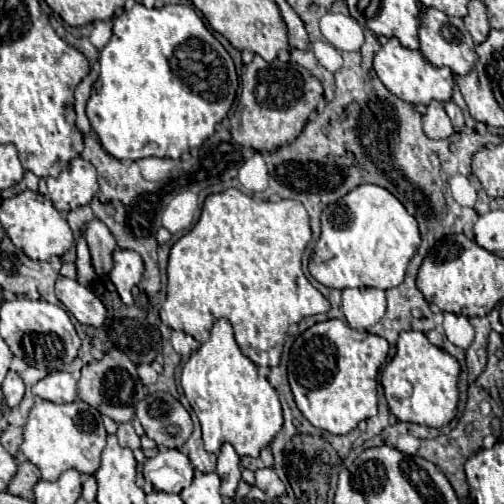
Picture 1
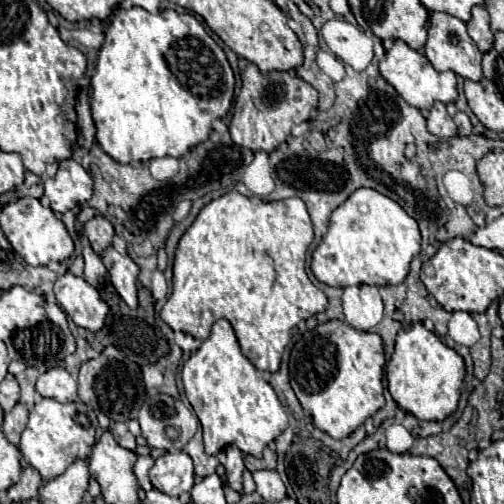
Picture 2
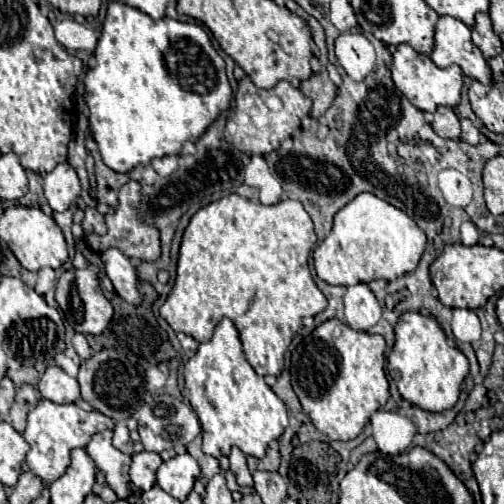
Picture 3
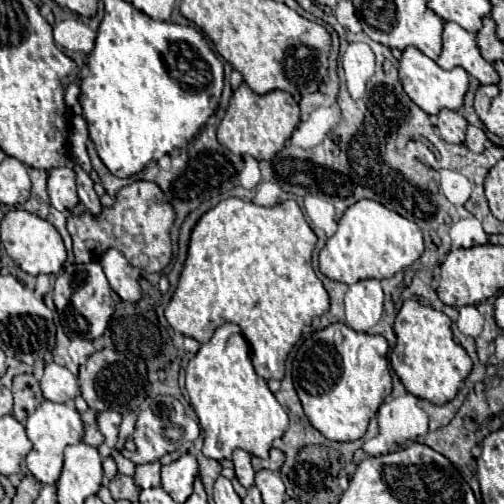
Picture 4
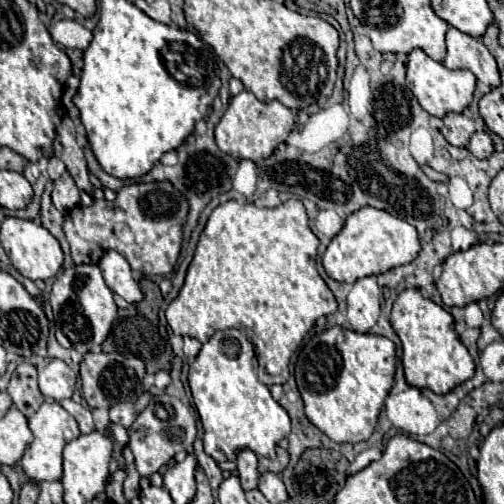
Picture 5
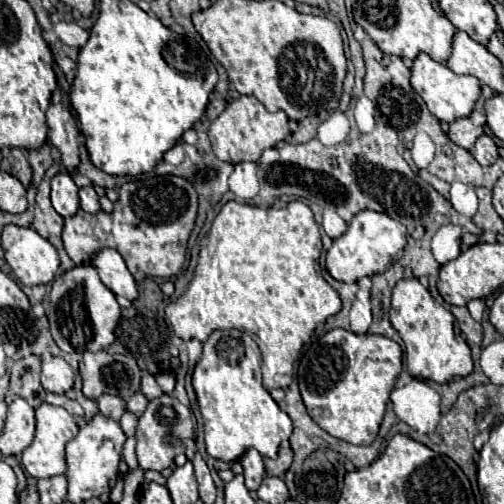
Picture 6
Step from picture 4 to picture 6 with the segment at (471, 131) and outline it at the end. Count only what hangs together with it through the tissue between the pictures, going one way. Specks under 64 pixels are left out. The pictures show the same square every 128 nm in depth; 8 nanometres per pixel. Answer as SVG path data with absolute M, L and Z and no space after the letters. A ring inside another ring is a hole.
M480 136L472 148L472 154L474 158L482 164L482 166L492 166L498 158L498 148L494 144L494 140L490 136Z

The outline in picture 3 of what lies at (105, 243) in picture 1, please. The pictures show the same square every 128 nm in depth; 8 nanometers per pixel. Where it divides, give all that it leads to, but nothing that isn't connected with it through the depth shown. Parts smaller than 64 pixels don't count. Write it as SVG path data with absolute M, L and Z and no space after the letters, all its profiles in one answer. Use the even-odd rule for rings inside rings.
M84 206L84 220L82 220L82 228L84 232L96 232L96 234L104 234L104 216L94 208L94 206Z

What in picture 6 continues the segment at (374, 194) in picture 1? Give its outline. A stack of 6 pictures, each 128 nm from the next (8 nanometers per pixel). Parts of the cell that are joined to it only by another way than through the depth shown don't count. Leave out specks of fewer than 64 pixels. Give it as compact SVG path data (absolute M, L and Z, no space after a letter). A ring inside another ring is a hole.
M364 210L358 212L348 224L348 230L334 240L332 248L326 254L326 268L332 278L352 284L364 276L374 276L378 272L384 272L386 266L390 266L390 260L394 260L404 246L406 246L404 224L392 220L388 214Z

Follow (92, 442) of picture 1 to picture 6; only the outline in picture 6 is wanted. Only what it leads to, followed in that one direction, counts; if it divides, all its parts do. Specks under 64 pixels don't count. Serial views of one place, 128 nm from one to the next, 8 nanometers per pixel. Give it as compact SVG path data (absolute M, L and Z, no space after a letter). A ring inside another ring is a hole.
M142 392L132 394L132 398L126 402L126 408L128 408L128 410L132 410L136 416L142 416L146 406L148 406L148 400L146 400L146 396L144 396ZM46 402L40 404L36 408L36 436L34 436L32 444L22 452L22 458L20 458L24 470L34 478L50 478L56 474L64 474L66 472L64 446L76 434L78 434L78 424L68 410L64 410L62 406L46 404Z

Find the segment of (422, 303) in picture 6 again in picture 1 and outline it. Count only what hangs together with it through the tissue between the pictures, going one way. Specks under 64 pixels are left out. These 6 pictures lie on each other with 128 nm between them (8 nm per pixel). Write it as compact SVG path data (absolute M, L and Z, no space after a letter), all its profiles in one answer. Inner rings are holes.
M408 330L400 334L396 356L384 366L380 374L380 382L382 382L390 412L398 420L440 428L456 416L458 376L460 376L460 364L454 356L434 346L426 338L426 334Z

